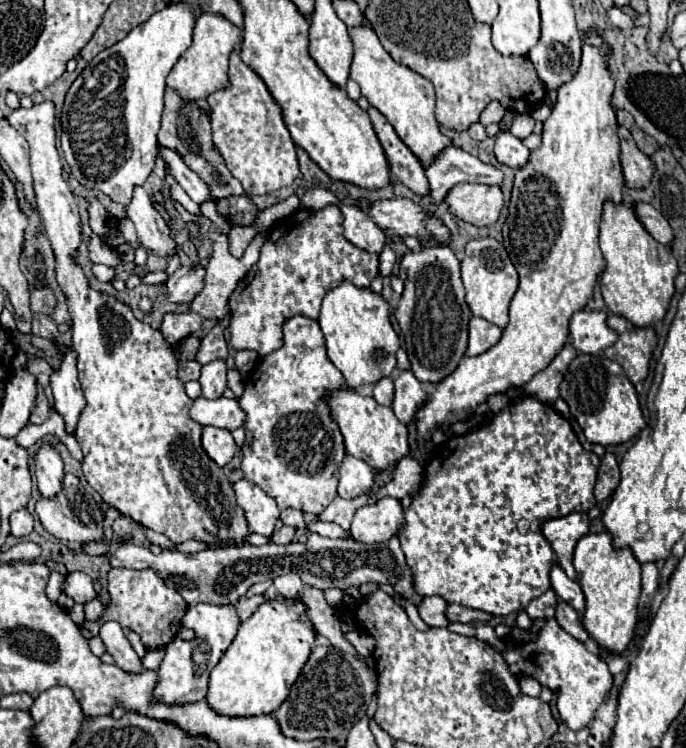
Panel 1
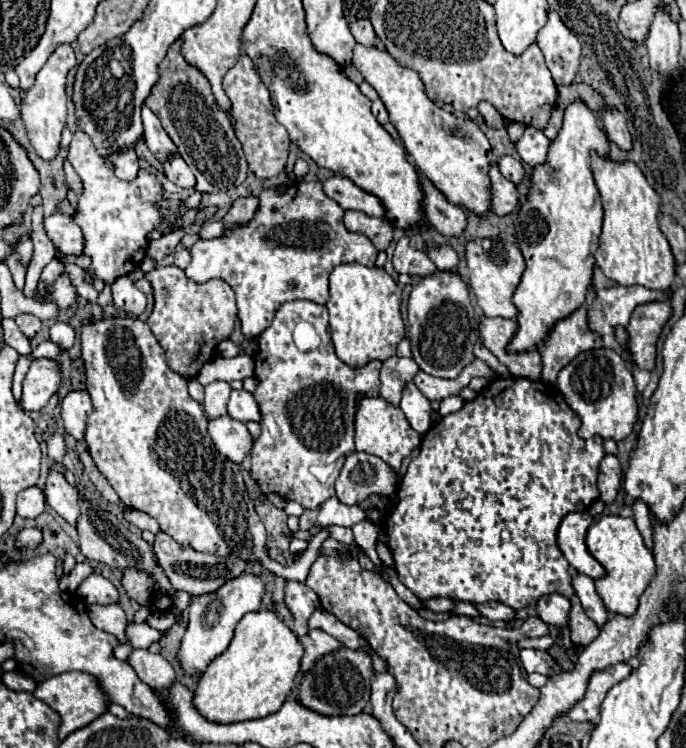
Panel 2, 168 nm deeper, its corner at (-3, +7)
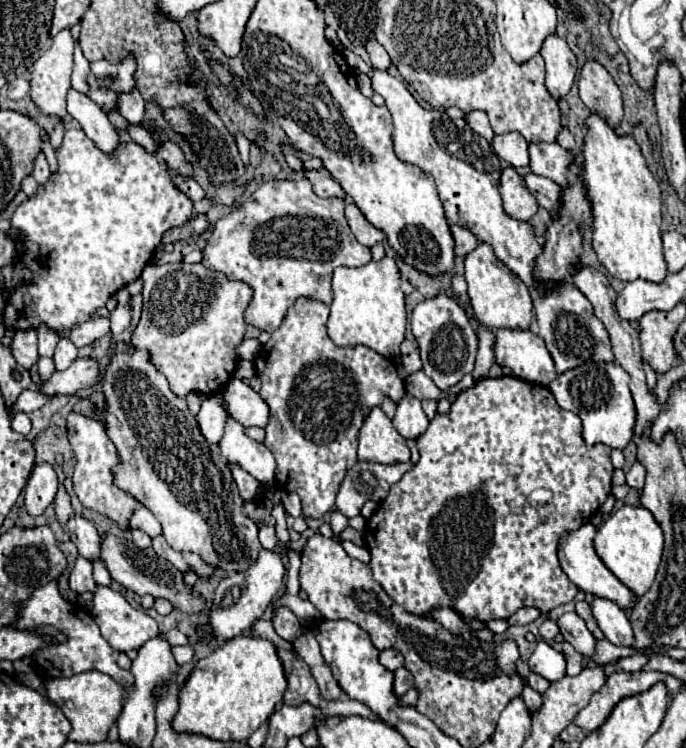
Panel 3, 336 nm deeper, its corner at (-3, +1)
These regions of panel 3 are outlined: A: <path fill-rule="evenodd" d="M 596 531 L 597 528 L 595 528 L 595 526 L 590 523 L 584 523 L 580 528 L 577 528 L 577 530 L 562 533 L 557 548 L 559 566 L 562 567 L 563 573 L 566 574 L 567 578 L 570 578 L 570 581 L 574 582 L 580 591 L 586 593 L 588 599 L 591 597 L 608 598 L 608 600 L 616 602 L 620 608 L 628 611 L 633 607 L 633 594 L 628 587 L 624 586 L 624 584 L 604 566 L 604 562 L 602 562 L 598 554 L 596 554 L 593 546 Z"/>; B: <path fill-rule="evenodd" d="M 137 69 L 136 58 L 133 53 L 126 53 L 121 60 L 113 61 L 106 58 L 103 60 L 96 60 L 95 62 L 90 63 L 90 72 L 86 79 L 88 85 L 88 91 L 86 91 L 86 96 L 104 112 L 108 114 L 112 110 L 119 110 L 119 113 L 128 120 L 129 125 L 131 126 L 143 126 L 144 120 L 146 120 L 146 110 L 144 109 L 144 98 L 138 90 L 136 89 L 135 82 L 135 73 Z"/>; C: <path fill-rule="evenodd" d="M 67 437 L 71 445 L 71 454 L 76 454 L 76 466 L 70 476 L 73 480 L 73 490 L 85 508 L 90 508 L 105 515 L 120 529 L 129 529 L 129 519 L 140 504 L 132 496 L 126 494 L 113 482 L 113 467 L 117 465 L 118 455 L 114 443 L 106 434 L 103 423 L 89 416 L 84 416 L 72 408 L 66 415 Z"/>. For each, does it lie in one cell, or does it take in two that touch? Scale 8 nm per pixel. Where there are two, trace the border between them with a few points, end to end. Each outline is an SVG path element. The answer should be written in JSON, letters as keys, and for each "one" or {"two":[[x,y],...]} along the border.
{"A":"one","B":{"two":[[135,89],[129,93],[122,93],[118,97],[119,109]]},"C":"one"}

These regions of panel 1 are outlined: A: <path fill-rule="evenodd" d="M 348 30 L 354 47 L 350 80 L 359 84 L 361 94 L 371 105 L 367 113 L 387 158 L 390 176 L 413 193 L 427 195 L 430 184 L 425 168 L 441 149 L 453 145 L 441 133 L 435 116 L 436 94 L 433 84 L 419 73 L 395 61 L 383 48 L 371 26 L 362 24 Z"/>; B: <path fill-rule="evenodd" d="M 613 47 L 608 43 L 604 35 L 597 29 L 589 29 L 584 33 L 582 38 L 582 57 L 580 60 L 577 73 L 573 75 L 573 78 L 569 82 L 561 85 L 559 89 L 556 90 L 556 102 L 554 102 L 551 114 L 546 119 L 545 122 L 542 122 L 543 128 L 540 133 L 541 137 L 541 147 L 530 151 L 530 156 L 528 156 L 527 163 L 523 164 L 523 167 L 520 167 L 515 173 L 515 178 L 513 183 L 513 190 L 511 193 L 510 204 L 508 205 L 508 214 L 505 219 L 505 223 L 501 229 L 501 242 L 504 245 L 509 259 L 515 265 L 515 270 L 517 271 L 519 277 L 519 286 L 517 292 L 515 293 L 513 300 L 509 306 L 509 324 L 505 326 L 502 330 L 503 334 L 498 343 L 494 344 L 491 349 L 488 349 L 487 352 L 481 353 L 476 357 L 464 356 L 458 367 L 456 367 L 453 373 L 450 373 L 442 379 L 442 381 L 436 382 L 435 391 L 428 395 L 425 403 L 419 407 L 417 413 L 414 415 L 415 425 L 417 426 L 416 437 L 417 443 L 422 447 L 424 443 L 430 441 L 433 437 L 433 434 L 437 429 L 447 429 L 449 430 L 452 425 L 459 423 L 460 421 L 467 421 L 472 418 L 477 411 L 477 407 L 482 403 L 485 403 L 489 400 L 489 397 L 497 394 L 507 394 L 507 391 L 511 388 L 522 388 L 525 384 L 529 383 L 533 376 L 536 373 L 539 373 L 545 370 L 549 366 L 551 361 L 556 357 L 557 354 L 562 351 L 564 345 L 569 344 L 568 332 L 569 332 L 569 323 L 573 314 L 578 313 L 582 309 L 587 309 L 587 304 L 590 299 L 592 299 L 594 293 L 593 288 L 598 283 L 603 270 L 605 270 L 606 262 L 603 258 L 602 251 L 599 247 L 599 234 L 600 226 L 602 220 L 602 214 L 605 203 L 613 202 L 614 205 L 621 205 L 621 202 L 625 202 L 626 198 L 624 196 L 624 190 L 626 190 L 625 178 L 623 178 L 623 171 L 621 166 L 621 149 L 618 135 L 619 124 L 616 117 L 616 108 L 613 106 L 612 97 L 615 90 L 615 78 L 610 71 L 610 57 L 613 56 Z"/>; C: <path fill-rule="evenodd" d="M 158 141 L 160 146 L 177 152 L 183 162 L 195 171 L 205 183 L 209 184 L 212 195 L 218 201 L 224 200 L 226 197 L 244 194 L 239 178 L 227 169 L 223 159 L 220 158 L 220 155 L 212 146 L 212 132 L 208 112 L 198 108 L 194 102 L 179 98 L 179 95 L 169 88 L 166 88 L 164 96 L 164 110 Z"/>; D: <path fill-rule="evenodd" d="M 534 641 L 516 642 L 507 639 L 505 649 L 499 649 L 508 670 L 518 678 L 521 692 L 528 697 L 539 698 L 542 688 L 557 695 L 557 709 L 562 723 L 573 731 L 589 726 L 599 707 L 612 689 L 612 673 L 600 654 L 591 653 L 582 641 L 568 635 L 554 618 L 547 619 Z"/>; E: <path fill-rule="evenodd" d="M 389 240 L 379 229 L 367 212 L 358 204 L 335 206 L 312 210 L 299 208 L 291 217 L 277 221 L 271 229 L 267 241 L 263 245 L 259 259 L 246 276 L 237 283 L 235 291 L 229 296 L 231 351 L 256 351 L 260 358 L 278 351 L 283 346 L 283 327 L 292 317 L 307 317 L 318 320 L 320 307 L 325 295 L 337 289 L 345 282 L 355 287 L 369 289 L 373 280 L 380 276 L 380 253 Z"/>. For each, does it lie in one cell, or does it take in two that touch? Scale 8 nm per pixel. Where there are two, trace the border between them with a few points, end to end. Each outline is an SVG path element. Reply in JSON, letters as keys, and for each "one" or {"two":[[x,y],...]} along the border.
{"A":{"two":[[371,106],[392,126],[400,140],[418,158],[424,168]]},"B":"one","C":"one","D":{"two":[[519,680],[525,675],[531,675],[542,687]]},"E":{"two":[[340,207],[339,210],[343,215],[343,235],[360,249],[379,254]]}}

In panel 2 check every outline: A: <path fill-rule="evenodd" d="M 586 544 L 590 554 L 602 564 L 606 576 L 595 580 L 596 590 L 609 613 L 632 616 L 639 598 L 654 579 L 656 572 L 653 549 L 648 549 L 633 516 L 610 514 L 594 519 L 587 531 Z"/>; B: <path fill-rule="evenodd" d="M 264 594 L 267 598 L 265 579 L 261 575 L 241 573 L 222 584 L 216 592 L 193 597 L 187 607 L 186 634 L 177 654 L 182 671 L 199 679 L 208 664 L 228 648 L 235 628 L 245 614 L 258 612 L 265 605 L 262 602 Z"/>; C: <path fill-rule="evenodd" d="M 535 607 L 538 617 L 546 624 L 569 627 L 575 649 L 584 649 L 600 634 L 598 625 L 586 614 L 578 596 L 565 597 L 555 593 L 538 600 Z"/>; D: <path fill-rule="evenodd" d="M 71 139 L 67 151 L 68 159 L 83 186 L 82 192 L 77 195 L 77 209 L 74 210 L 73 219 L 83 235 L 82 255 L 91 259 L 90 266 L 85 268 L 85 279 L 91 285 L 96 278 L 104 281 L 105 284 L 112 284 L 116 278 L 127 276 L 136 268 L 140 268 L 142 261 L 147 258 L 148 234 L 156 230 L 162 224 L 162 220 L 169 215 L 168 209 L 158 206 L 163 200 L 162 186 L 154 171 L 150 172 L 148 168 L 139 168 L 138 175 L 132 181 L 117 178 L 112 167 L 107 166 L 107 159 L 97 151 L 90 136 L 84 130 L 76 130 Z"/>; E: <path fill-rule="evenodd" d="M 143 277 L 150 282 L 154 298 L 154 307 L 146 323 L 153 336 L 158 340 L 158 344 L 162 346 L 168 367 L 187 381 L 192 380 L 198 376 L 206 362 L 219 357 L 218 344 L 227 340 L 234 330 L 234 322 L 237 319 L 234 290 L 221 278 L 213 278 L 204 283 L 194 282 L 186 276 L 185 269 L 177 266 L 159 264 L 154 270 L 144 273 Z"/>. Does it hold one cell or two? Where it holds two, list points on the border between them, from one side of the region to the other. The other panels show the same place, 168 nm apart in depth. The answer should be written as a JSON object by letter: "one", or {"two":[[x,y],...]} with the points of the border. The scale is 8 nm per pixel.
{"A":"one","B":"one","C":{"two":[[569,597],[569,612],[569,626]]},"D":"one","E":"one"}

